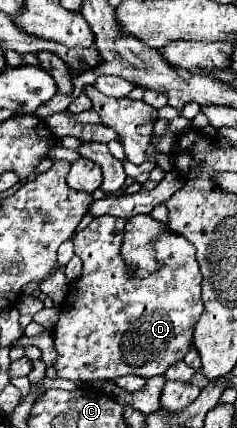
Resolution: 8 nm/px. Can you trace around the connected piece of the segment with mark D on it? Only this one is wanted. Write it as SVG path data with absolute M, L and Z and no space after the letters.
M98 217L94 219L84 231L74 235L74 253L82 259L84 271L60 307L58 323L52 329L52 337L56 343L58 359L54 363L58 377L70 381L94 381L94 379L108 379L114 381L120 375L140 375L140 377L154 377L164 375L166 369L182 361L184 355L194 345L194 325L198 317L202 317L204 305L200 299L200 283L202 275L198 269L198 261L194 257L194 245L176 233L164 233L154 249L156 259L164 261L164 267L148 279L128 279L124 271L124 263L120 257L120 243L122 243L122 229L126 219L120 217Z

